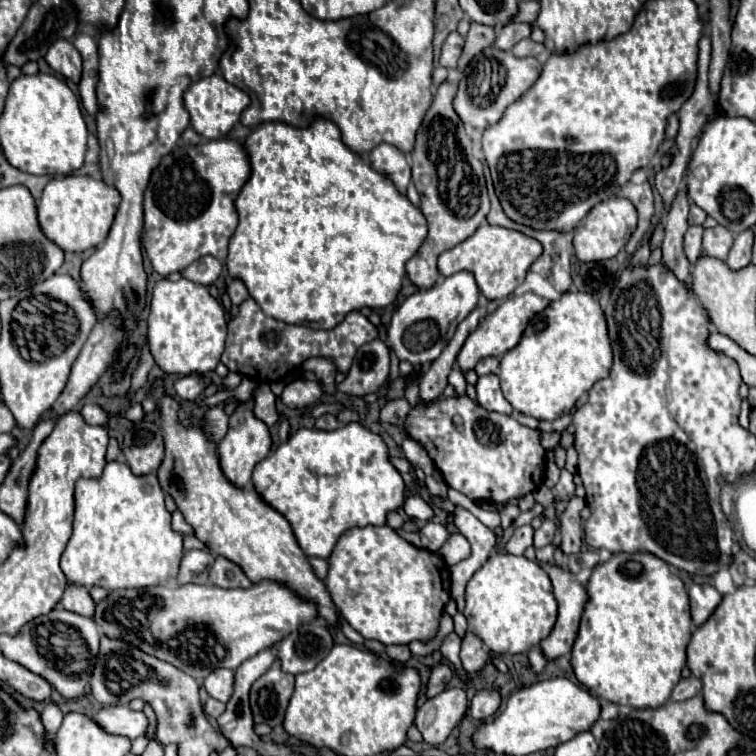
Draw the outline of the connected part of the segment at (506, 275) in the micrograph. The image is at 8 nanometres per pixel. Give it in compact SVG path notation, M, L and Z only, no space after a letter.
M483 223L469 239L455 245L453 249L441 253L437 269L445 277L449 277L457 271L469 271L475 277L479 293L487 301L503 301L523 283L525 273L529 271L531 263L539 257L541 251L543 251L541 243L537 243L535 239L531 239L519 231Z

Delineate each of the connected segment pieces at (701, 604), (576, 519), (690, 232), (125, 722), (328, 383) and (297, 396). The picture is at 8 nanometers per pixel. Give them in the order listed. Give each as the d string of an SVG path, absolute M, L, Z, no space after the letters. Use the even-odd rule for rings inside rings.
M691 585L689 587L689 601L691 601L691 619L695 627L701 627L713 611L721 603L721 595L715 587L711 585Z
M573 497L567 503L567 509L559 517L559 521L561 521L561 551L565 555L579 553L579 549L581 549L583 527L581 527L580 512L585 506L584 498Z
M691 225L685 233L685 255L691 263L695 263L701 257L701 237L703 237L703 227Z
M113 705L113 707L103 707L93 721L111 735L123 735L129 739L135 739L145 733L147 727L147 717L143 713L131 711L129 707Z
M313 357L313 359L307 359L303 363L303 369L307 371L313 371L321 383L323 383L323 389L327 393L333 393L335 391L335 373L337 373L337 365L333 359L327 359L327 357Z
M295 379L283 389L281 399L287 407L305 407L321 399L321 395L323 395L323 389L315 381Z

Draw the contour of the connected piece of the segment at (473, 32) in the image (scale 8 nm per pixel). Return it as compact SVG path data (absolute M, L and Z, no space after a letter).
M471 23L471 29L465 37L465 47L463 47L463 55L459 59L459 65L457 69L465 69L467 63L479 55L483 49L491 47L493 45L493 39L495 39L495 29L493 27L485 27L485 25L479 25L479 23Z

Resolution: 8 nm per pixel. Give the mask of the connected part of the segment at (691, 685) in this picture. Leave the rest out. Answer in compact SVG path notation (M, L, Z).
M689 677L689 679L681 679L671 695L671 701L687 701L695 695L701 693L701 681L697 677Z

